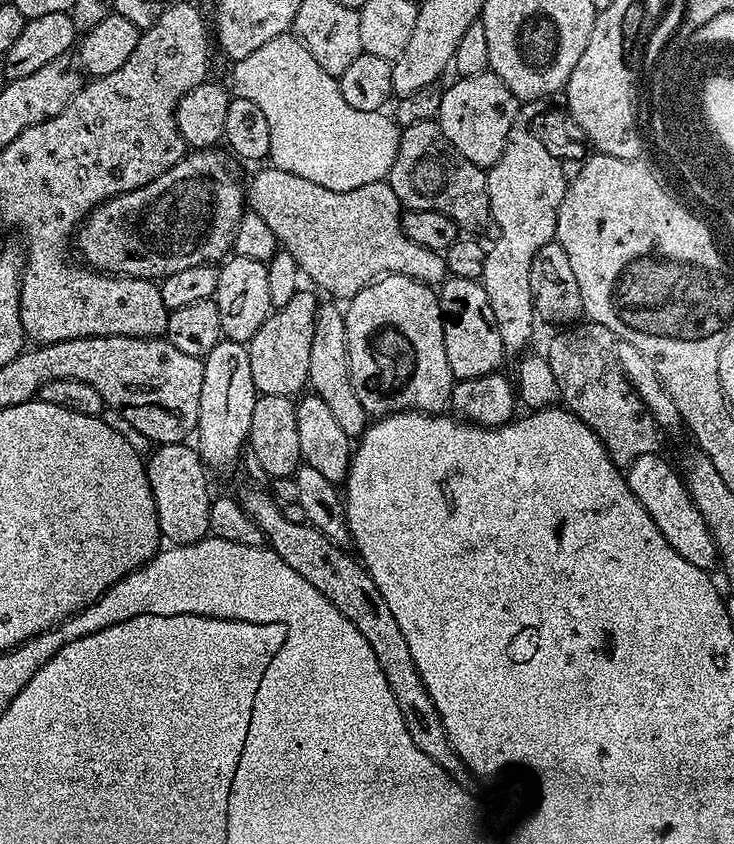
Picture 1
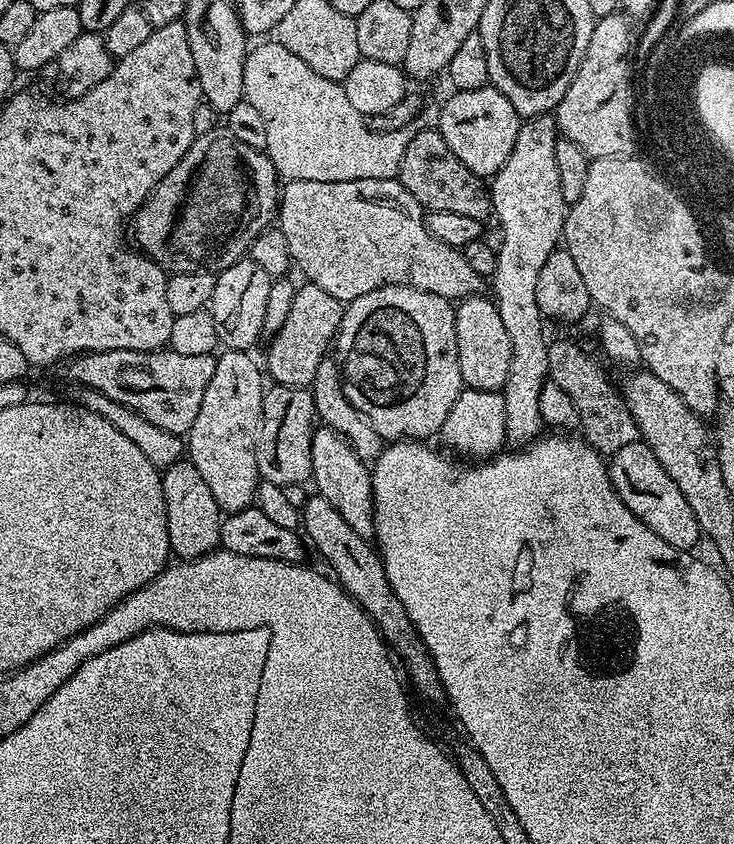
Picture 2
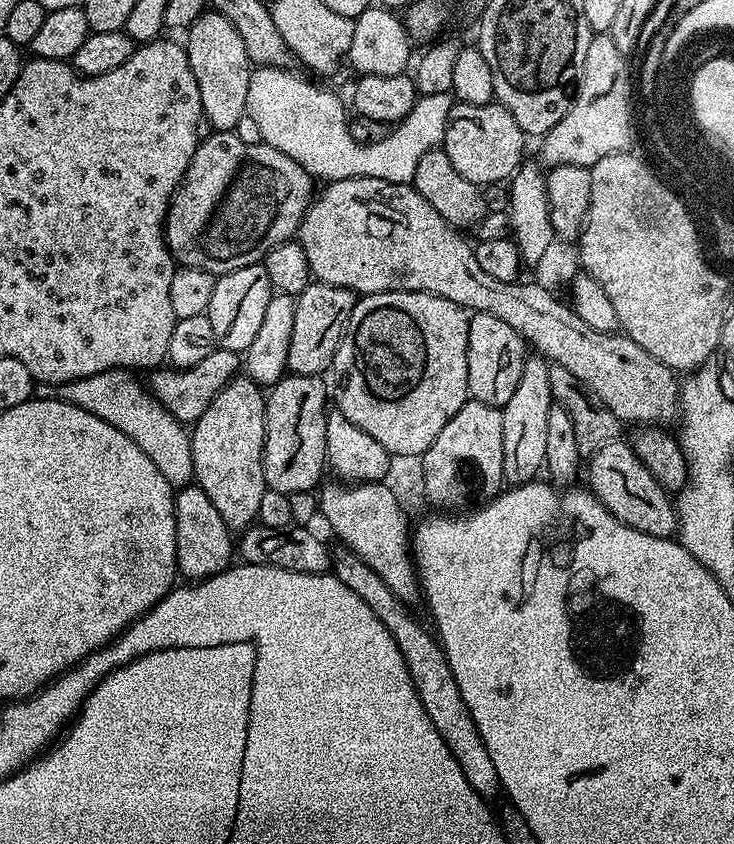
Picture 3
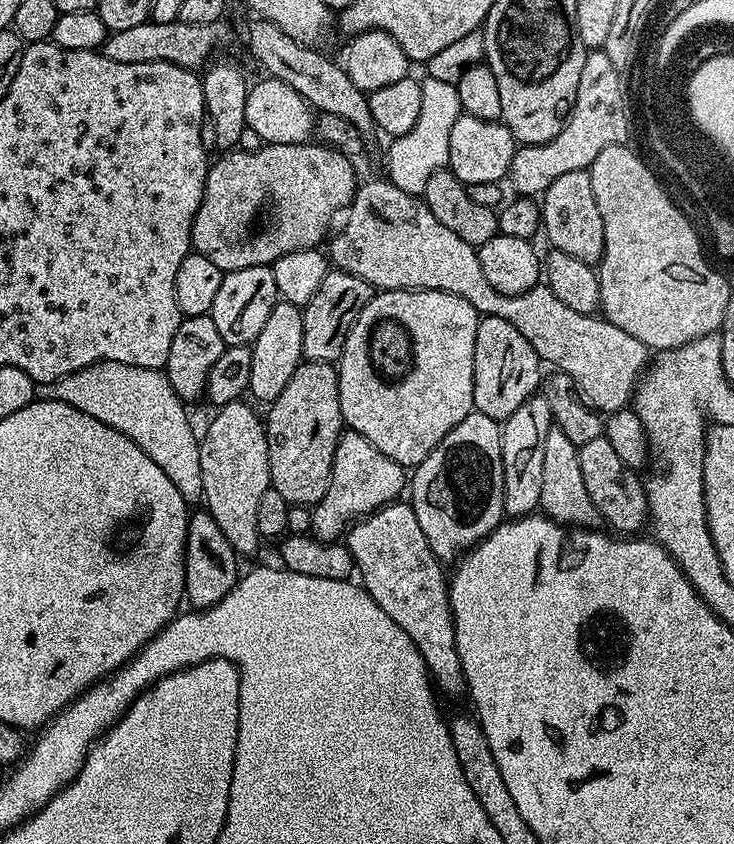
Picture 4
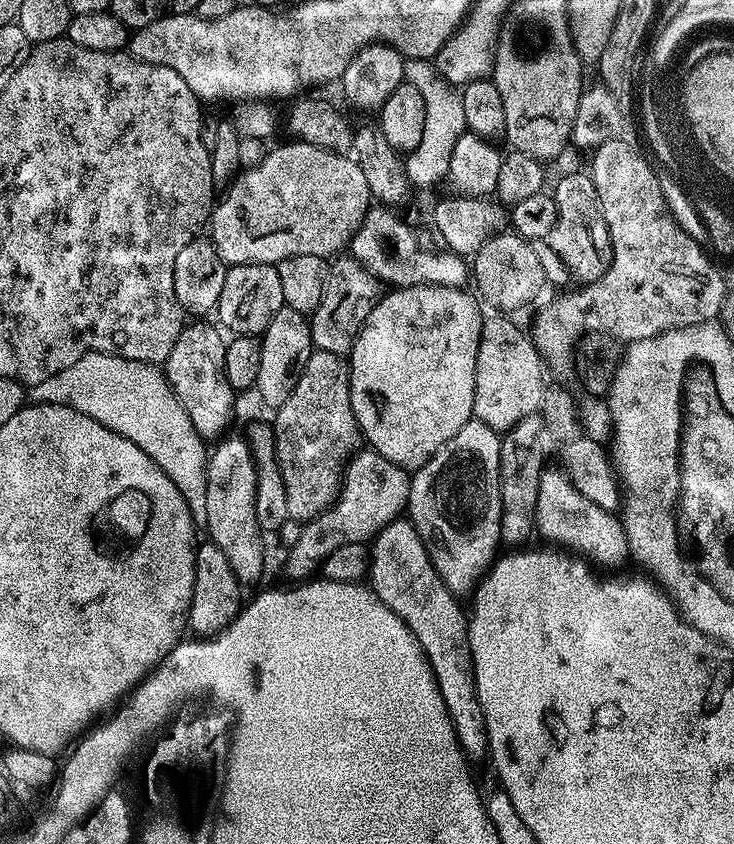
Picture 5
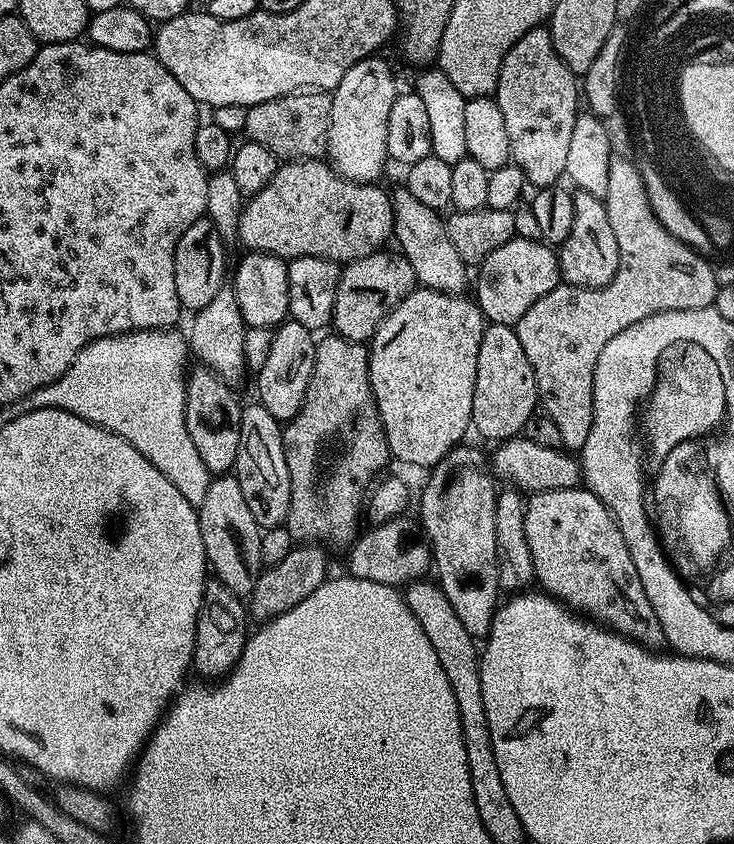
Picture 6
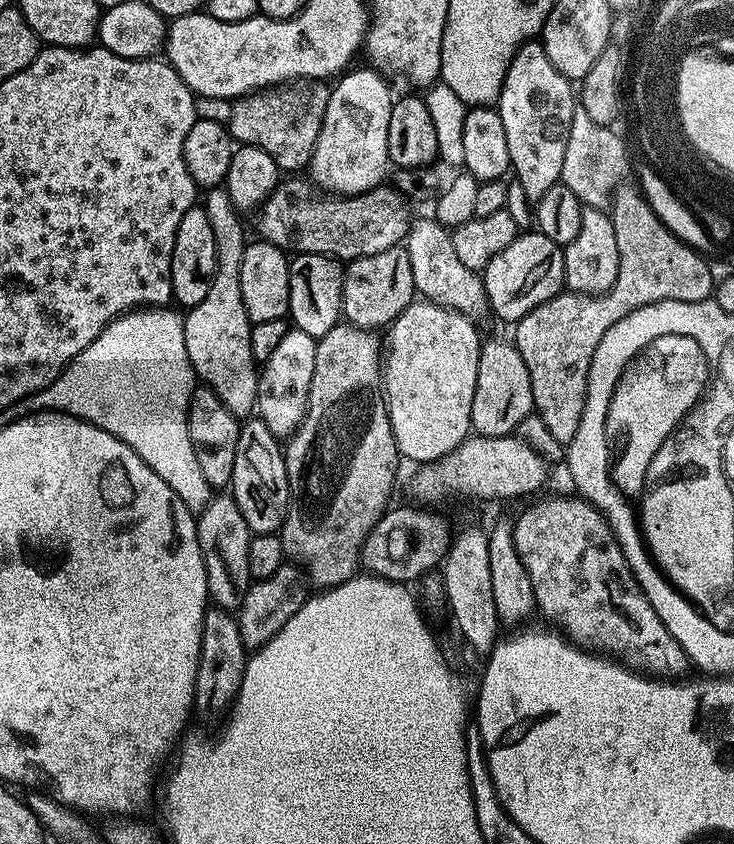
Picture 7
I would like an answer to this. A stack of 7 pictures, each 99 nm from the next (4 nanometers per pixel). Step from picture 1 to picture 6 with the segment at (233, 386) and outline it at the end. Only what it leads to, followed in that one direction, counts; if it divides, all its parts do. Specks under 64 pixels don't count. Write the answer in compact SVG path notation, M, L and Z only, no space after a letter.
M220 474L210 482L210 490L206 490L206 499L198 506L200 529L202 530L202 546L206 550L208 567L211 575L226 586L234 595L244 598L252 593L262 571L262 531L258 522L254 522L254 514L250 514L250 506L246 506L246 497L242 495L242 486L238 486L235 475Z

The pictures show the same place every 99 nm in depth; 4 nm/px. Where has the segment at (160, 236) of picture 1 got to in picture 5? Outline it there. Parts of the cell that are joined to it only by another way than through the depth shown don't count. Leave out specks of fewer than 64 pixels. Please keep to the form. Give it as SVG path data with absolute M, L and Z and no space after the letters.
M299 142L287 143L278 145L273 152L272 149L265 151L261 164L241 171L227 187L228 194L213 207L210 239L229 266L277 265L286 258L298 258L298 254L335 257L351 245L356 232L363 226L368 209L373 207L370 186L366 186L366 178L362 178L362 166L358 166L351 155Z

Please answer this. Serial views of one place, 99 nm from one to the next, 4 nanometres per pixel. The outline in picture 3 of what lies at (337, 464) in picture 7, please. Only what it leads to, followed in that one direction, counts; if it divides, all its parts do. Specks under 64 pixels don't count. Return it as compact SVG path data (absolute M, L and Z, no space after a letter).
M285 374L277 384L267 389L262 470L265 485L273 492L289 496L295 492L313 491L321 483L320 475L326 472L330 388L322 381L320 376Z

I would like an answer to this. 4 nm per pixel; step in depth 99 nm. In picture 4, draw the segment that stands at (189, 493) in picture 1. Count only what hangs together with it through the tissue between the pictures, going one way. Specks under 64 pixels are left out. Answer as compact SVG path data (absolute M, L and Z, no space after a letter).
M196 510L188 518L188 537L184 547L184 595L193 609L211 608L236 585L238 557L235 550L226 542L226 534L218 527L218 522L207 510Z

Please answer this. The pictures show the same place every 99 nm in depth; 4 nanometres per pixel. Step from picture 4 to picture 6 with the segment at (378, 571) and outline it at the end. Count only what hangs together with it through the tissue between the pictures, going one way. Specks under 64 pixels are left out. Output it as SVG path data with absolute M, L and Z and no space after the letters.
M421 578L408 584L402 592L404 601L410 606L414 618L418 618L418 626L422 626L426 638L430 638L430 646L434 646L438 662L442 662L442 671L450 681L450 690L454 690L454 702L458 702L458 718L462 722L466 754L469 758L491 758L494 754L494 742L490 738L490 722L486 722L486 702L482 702L477 641L466 630L466 626L462 626L458 614L454 614L454 606L450 606L450 598L446 598L439 583L429 580Z

